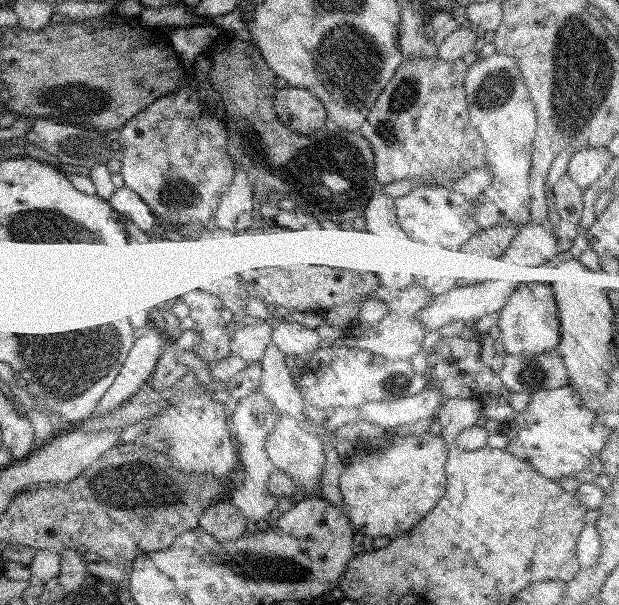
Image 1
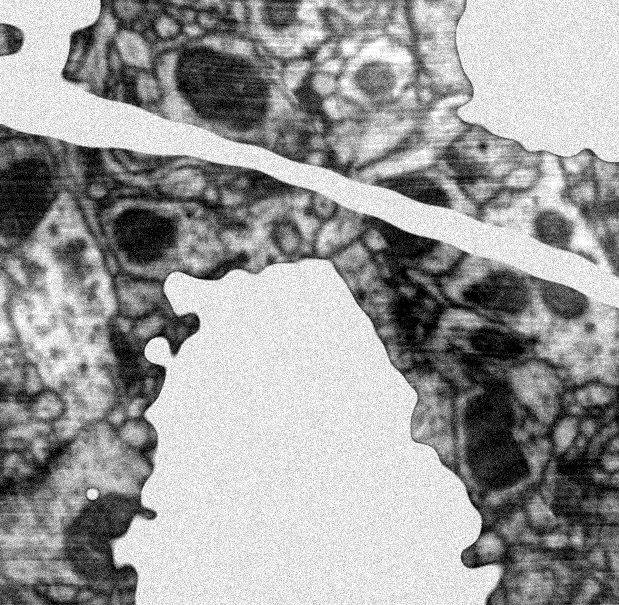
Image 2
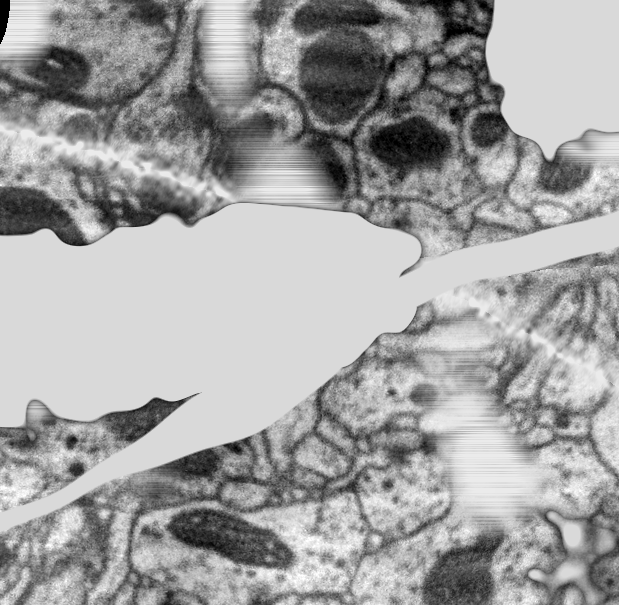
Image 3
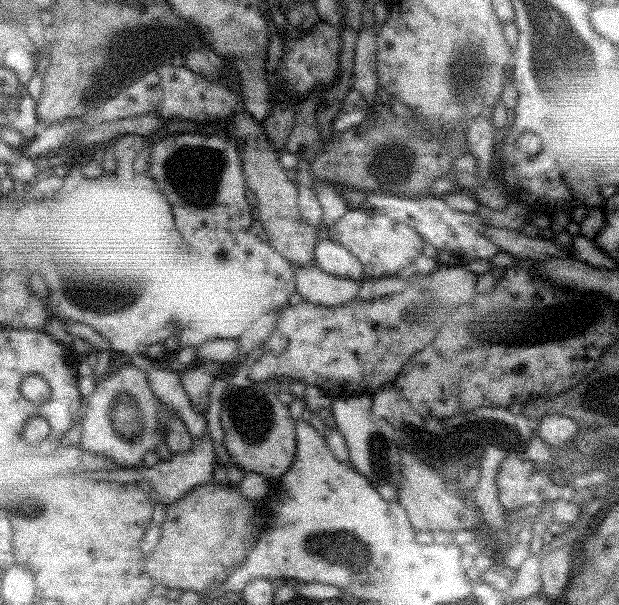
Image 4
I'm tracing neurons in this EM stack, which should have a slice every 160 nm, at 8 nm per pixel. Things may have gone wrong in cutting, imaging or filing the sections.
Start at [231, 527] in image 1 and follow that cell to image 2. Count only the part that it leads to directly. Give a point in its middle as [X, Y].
[136, 299]

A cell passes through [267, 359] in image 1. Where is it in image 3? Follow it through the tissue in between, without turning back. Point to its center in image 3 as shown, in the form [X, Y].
[337, 435]

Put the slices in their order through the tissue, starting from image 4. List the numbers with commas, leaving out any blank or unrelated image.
4, 2, 3, 1

